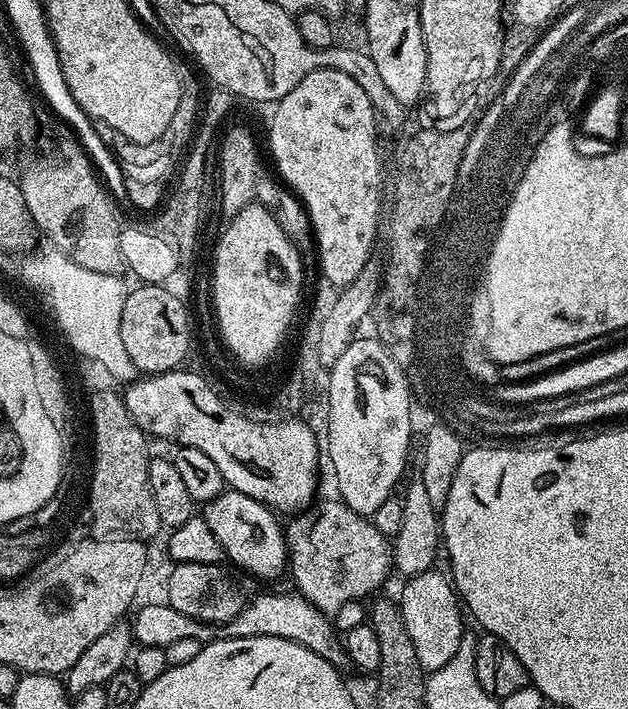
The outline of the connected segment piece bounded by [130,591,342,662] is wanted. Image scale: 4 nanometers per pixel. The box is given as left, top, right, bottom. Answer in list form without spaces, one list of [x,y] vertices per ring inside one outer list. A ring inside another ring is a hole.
[[[268,592],[265,596],[254,597],[253,600],[251,597],[236,617],[219,625],[219,628],[215,624],[187,617],[166,602],[144,604],[140,609],[137,607],[136,617],[130,620],[130,627],[135,643],[140,646],[158,646],[166,649],[170,646],[170,642],[178,642],[182,638],[194,638],[200,641],[201,645],[211,644],[217,639],[219,632],[219,635],[224,638],[250,638],[251,636],[286,638],[290,642],[298,642],[314,650],[314,654],[322,658],[333,662],[339,661],[342,656],[342,644],[338,639],[333,621],[325,612],[315,608],[305,596],[289,592]]]

